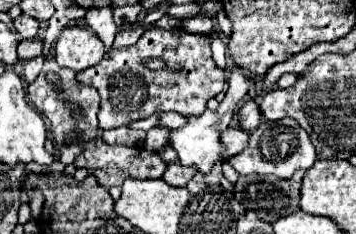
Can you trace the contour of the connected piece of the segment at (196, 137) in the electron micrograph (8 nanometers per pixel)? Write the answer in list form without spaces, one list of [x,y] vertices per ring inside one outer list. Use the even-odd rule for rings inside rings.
[[[231,70],[229,72],[229,88],[227,88],[227,94],[225,94],[225,100],[219,104],[219,110],[211,112],[211,110],[205,110],[201,116],[191,116],[187,118],[189,122],[179,128],[179,130],[173,130],[171,136],[169,136],[169,144],[177,150],[177,158],[183,166],[197,166],[201,172],[211,172],[211,168],[217,164],[217,162],[225,162],[227,158],[221,154],[223,146],[221,146],[221,132],[229,128],[229,122],[235,114],[235,108],[237,108],[237,102],[247,94],[249,90],[249,84],[247,84],[247,76],[241,72],[241,70]]]

